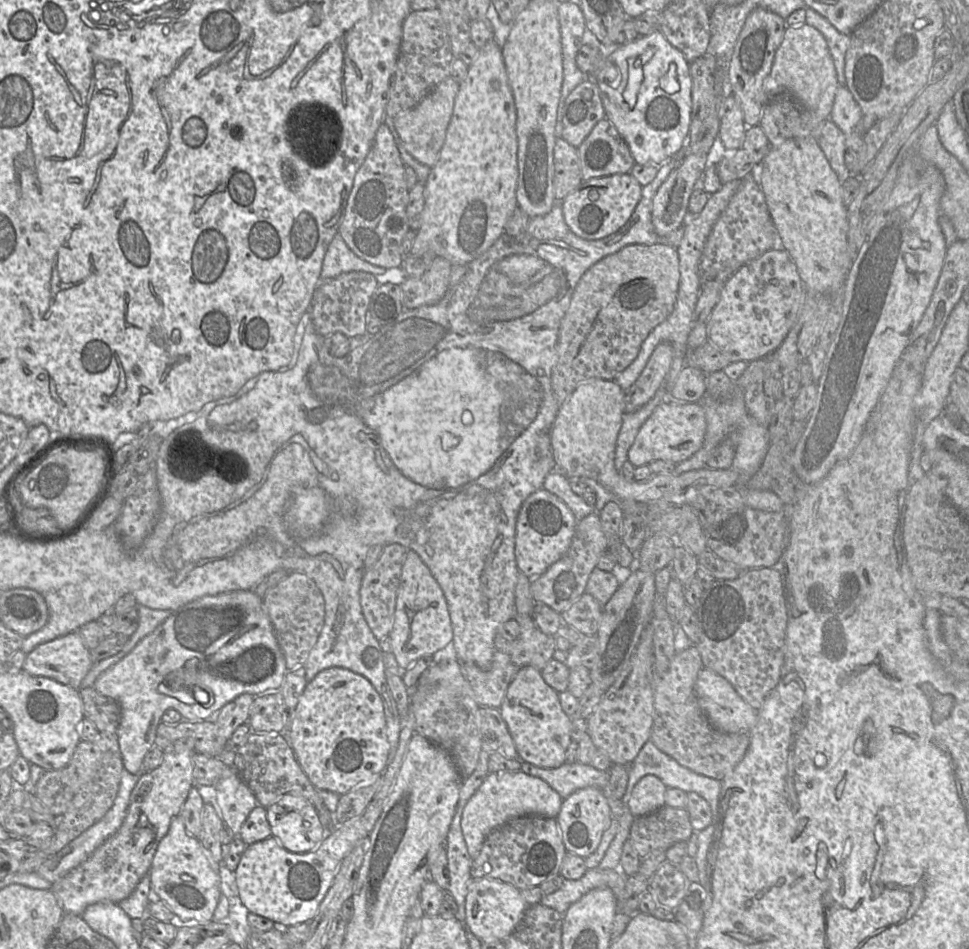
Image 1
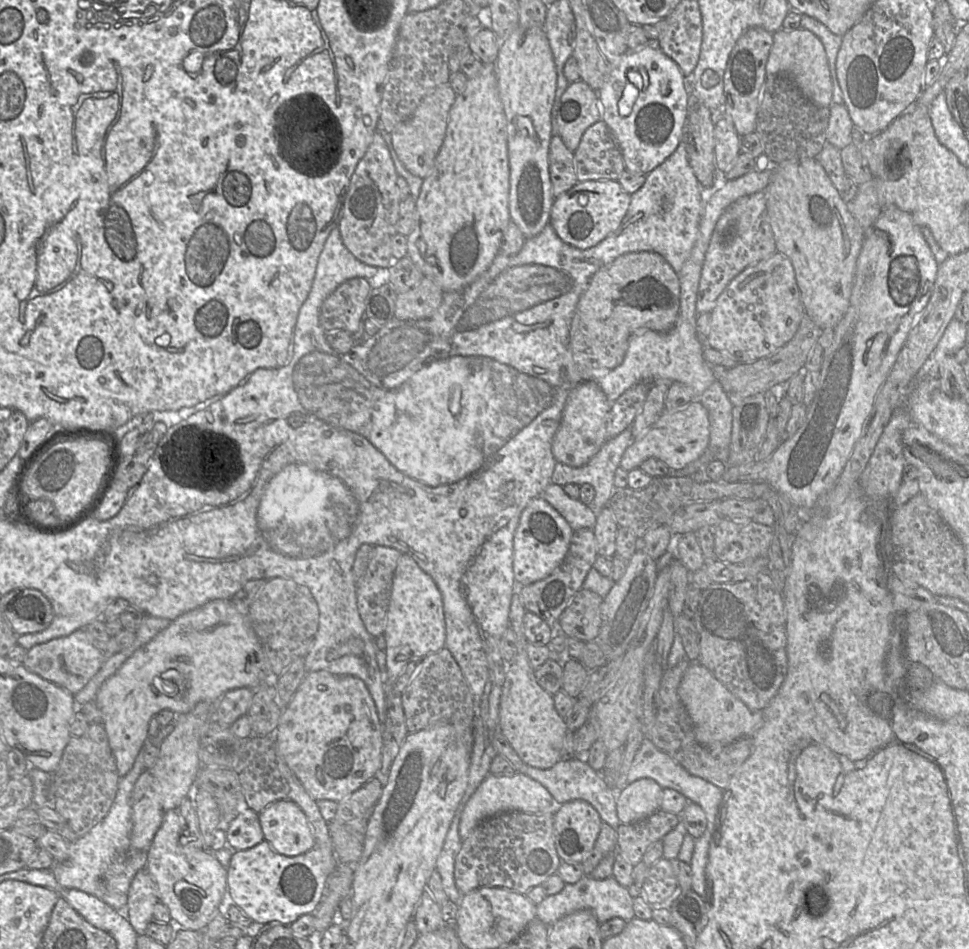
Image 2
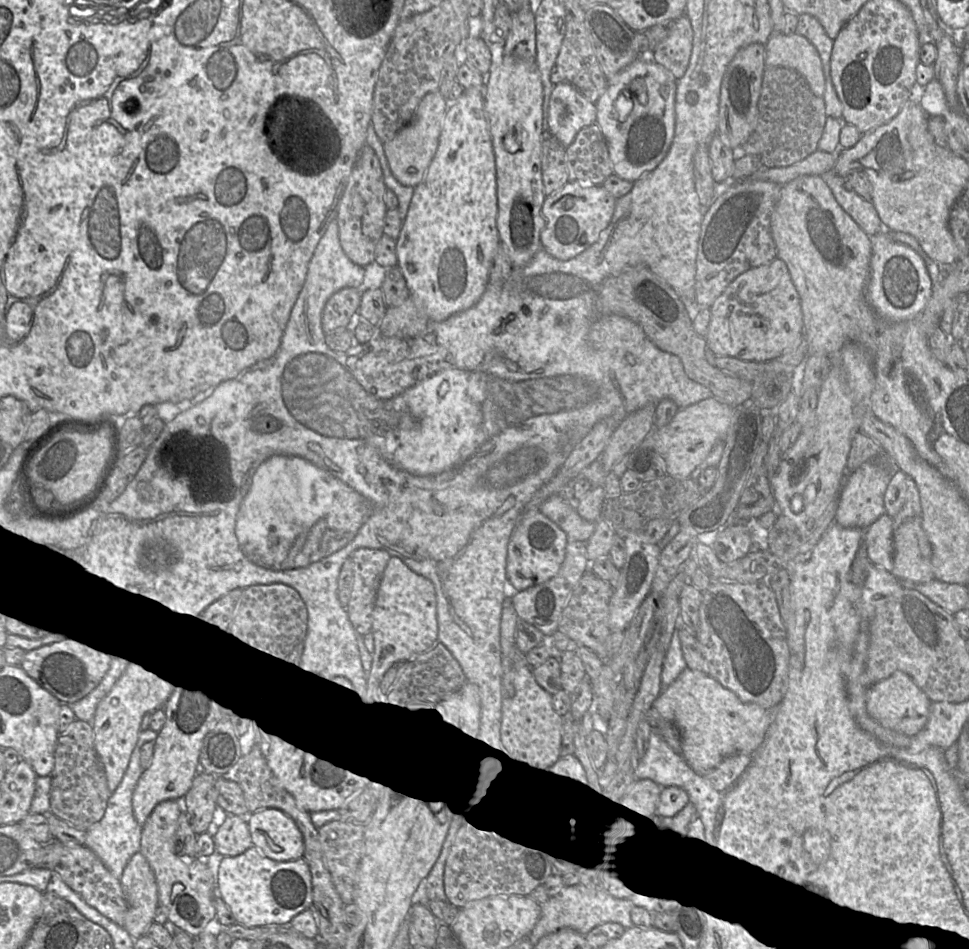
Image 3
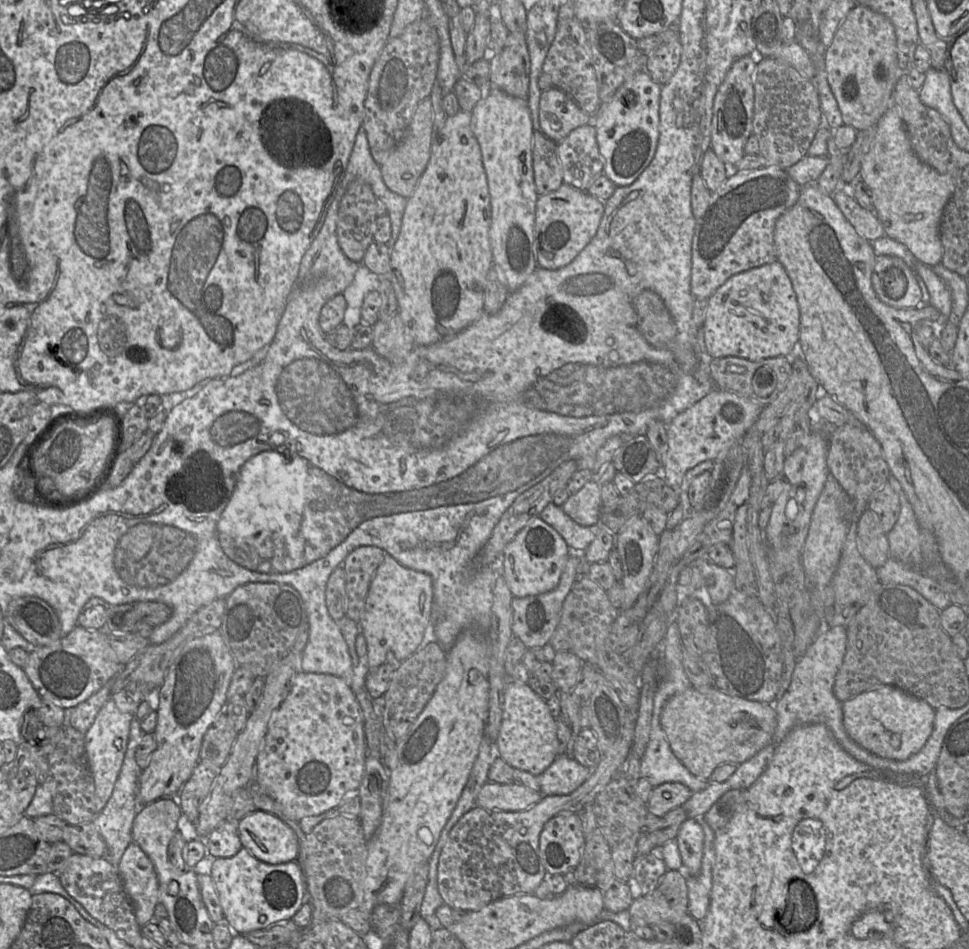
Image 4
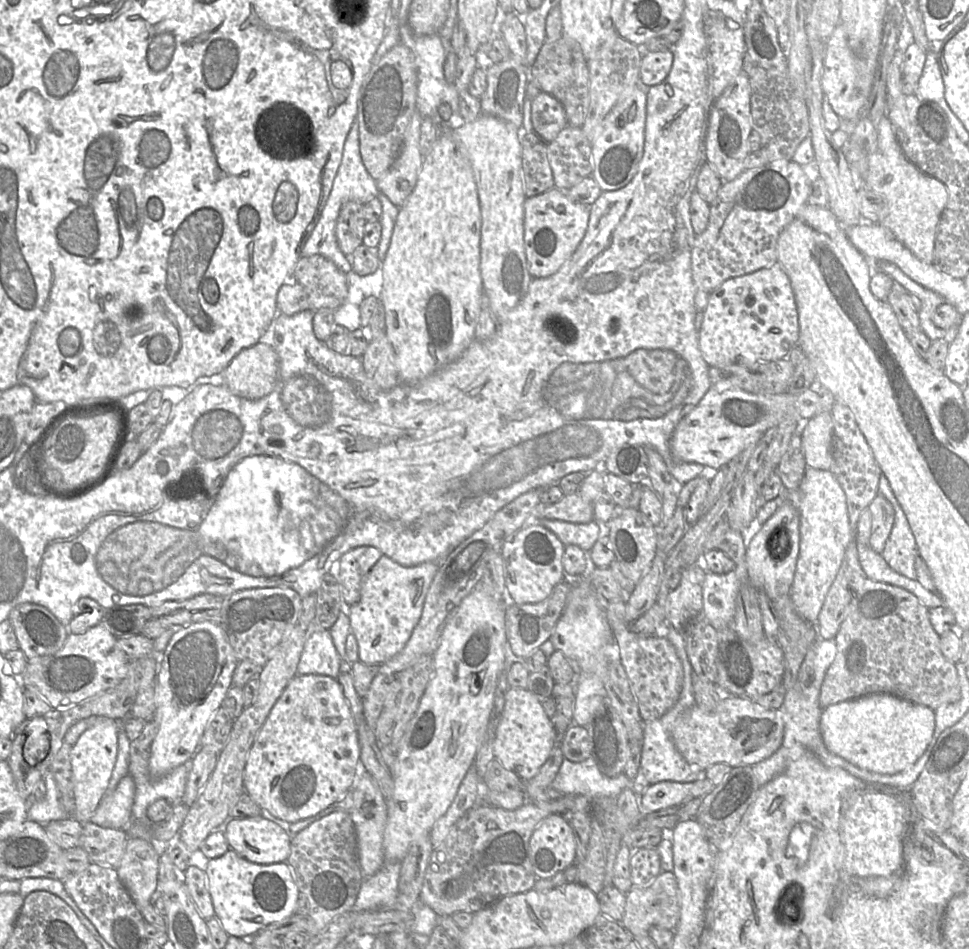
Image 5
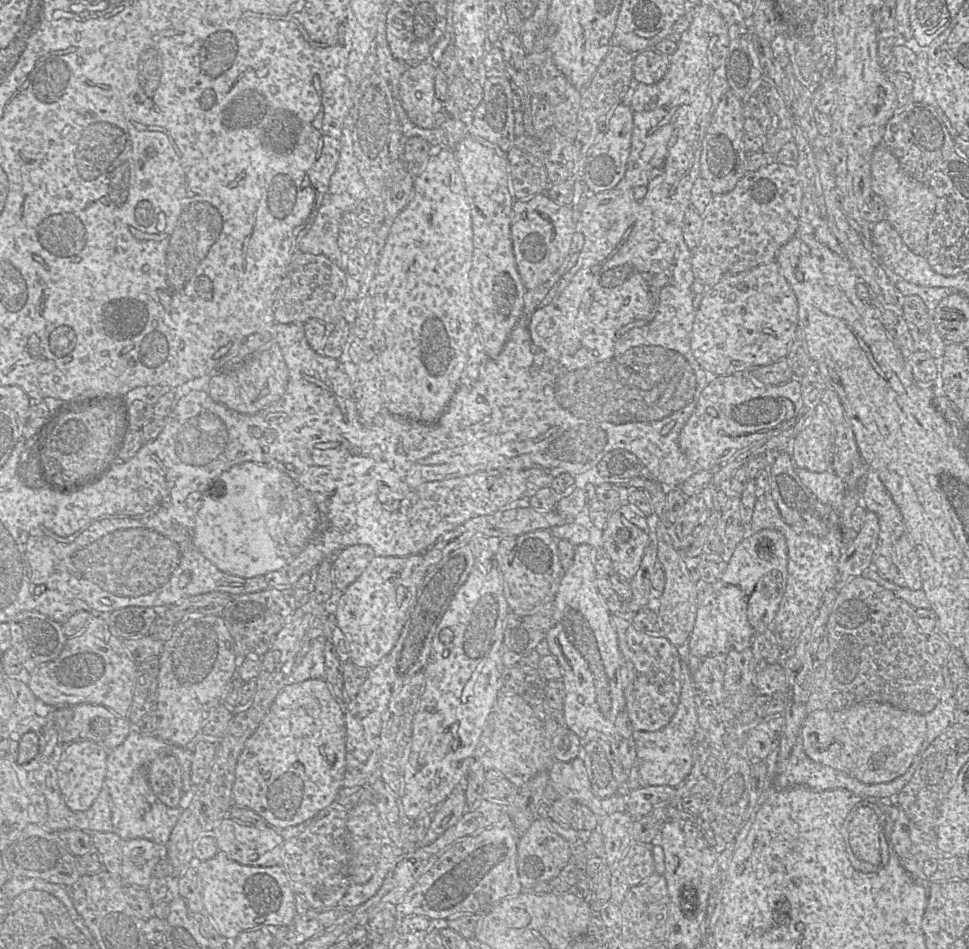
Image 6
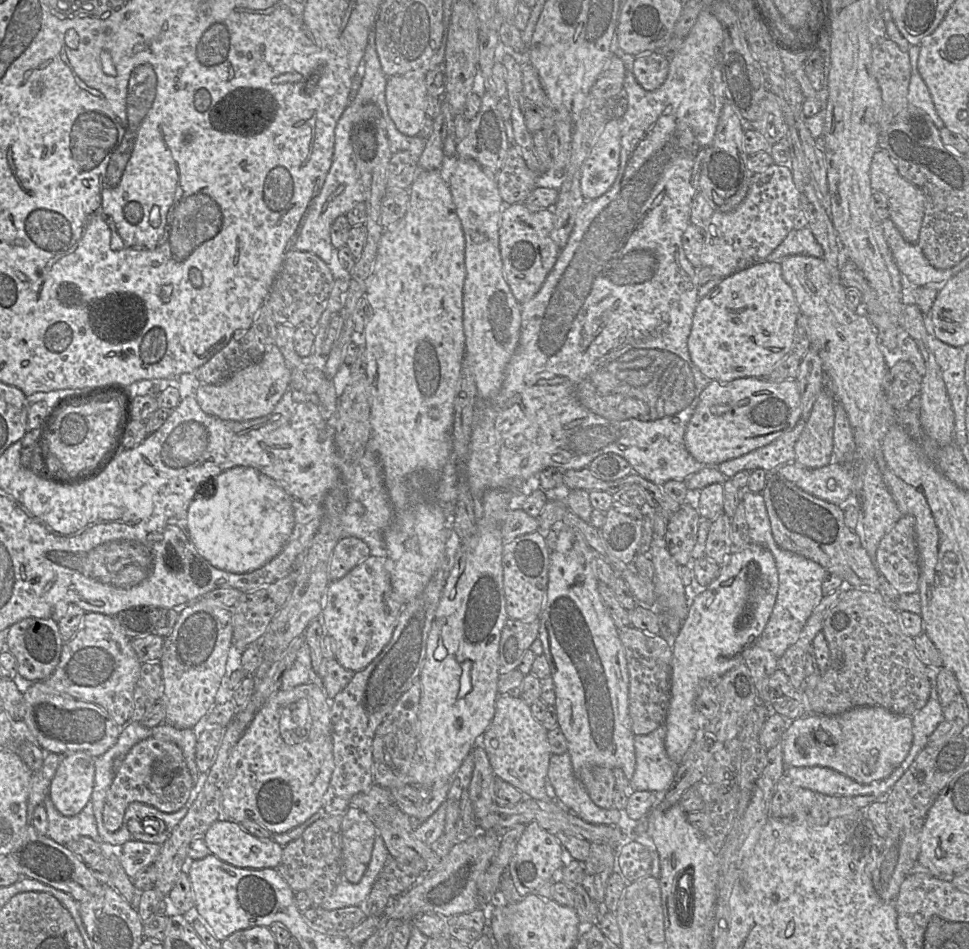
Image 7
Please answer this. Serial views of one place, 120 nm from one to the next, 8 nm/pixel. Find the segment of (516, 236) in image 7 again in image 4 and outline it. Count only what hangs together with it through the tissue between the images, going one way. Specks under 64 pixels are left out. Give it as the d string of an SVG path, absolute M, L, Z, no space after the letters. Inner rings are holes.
M566 183L555 191L538 196L534 221L534 254L538 267L556 270L573 261L595 236L605 211L605 202L587 191L574 188Z

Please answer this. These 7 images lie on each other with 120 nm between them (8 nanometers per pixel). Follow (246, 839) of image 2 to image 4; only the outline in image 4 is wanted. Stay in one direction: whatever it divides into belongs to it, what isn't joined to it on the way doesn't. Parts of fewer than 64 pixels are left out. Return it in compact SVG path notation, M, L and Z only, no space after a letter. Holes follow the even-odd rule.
M223 821L204 840L206 850L216 858L232 857L242 848L235 821Z

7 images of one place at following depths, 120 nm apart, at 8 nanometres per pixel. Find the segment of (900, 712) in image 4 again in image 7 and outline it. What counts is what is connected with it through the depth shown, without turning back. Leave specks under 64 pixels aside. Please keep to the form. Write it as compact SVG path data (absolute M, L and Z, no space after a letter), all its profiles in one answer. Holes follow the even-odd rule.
M861 706L834 716L808 714L791 721L780 743L785 767L826 767L854 781L870 783L888 777L906 758L912 741L911 716L895 714L880 706Z

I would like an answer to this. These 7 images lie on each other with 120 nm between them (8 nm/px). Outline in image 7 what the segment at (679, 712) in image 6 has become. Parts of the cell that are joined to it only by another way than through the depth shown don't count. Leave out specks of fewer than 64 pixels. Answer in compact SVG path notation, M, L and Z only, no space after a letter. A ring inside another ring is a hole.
M664 724L646 735L634 736L635 772L630 780L632 791L663 794L672 783L678 764L667 755L664 745Z

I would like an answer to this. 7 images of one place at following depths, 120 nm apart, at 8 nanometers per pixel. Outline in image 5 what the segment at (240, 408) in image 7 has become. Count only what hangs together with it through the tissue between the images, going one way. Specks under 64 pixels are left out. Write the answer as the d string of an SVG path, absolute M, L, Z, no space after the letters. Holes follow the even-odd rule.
M258 342L238 353L223 373L224 385L232 394L258 400L274 390L279 358L271 345Z

